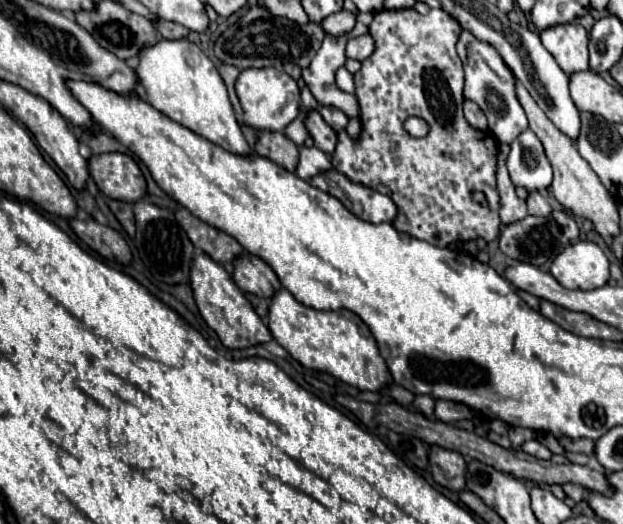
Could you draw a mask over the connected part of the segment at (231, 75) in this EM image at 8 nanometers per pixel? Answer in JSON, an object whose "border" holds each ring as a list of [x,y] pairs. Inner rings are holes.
{"border":[[[223,63],[223,65],[219,65],[219,75],[223,77],[223,81],[225,81],[225,85],[227,85],[229,99],[231,99],[231,103],[233,103],[235,113],[237,113],[237,115],[243,115],[243,109],[239,107],[239,99],[237,99],[237,95],[235,95],[235,79],[237,79],[237,75],[239,75],[239,69]]]}

